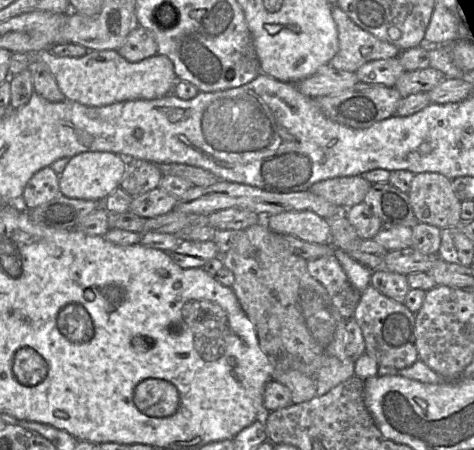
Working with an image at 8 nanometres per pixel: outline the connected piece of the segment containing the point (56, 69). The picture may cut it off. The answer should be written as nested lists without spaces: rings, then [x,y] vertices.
[[[51,49],[31,55],[32,61],[46,65],[66,99],[93,107],[129,100],[153,100],[173,92],[179,78],[173,62],[157,53],[138,62],[130,62],[117,50],[90,50],[82,57],[58,57]]]

